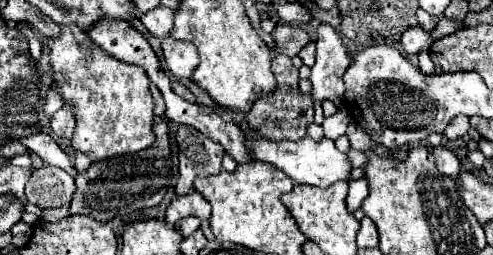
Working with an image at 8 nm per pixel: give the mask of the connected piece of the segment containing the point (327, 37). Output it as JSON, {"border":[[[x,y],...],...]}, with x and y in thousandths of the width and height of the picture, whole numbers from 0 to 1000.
{"border":[[[651,90],[643,114],[643,239],[631,271],[631,325],[635,325],[635,388],[667,388],[684,420],[696,404],[696,286],[704,255],[712,255],[712,216],[704,208],[688,129]]]}

